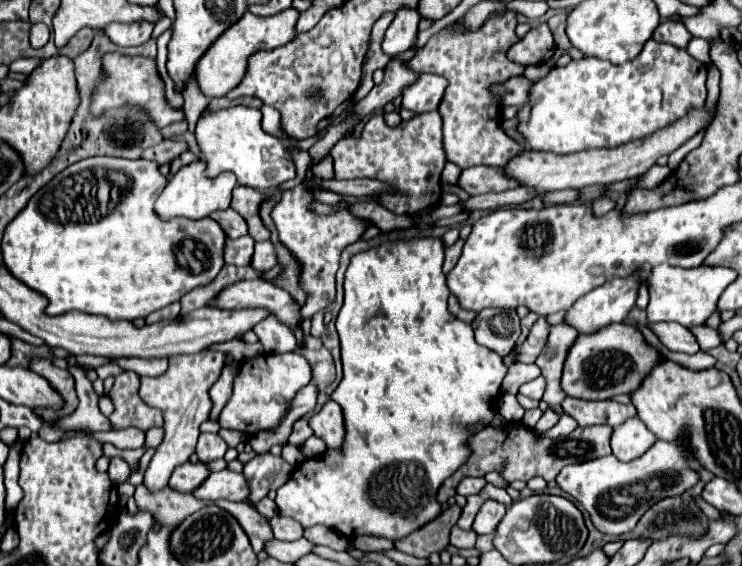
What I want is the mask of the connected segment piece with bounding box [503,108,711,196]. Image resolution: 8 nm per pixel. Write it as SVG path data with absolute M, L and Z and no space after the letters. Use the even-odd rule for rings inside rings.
M691 110L683 120L677 120L675 124L629 144L623 144L619 148L605 148L605 150L583 150L575 154L551 154L551 152L541 152L541 150L523 150L517 156L509 160L509 164L503 168L503 174L507 178L517 180L519 186L535 190L537 196L545 196L547 192L553 190L565 190L565 188L585 188L585 186L597 186L597 184L611 184L611 182L621 182L633 176L639 176L647 172L659 156L671 154L677 150L685 140L689 140L695 132L699 132L707 122L711 120L711 114L701 110Z

